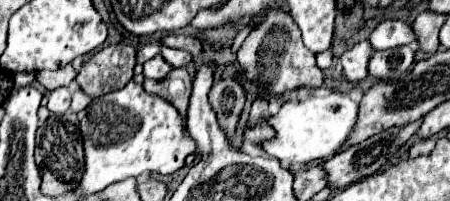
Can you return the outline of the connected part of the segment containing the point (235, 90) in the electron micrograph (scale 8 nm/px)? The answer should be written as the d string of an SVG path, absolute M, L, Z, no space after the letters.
M224 77L214 81L210 89L210 105L224 133L236 131L244 101L246 101L246 93L236 77Z

